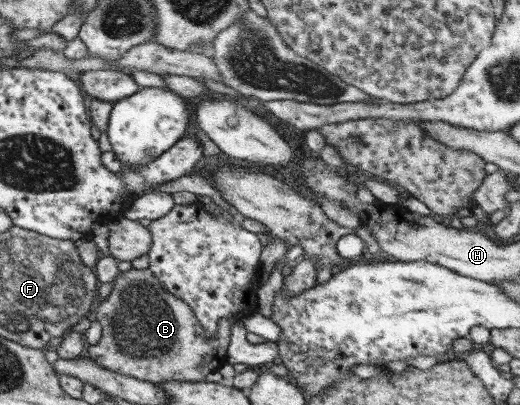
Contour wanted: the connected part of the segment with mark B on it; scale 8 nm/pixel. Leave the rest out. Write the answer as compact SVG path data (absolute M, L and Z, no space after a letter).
M148 268L120 273L109 295L95 308L101 336L97 343L85 346L83 355L105 370L155 384L165 380L203 381L206 374L217 371L226 362L230 339L227 319L218 320L215 337L207 337L189 306L169 294Z

